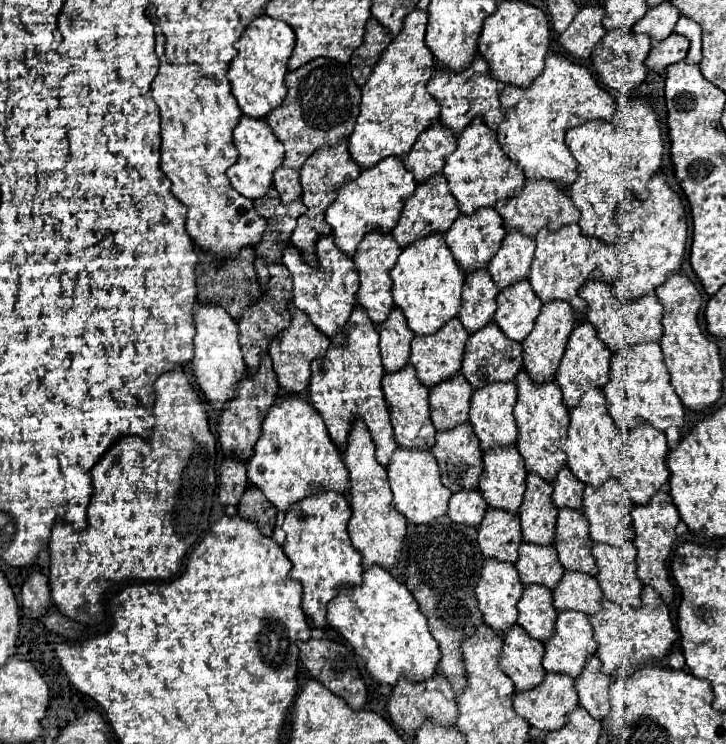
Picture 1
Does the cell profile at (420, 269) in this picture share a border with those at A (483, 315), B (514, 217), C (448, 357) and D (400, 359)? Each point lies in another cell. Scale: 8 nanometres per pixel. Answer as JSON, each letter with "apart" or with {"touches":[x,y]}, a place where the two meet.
{"A":{"touches":[461,297]},"B":"apart","C":{"touches":[438,330]},"D":{"touches":[405,319]}}

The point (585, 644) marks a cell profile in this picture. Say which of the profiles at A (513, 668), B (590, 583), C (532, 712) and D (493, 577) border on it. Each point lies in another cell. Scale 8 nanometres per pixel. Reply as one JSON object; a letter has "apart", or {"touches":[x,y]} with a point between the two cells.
{"A":{"touches":[542,658]},"B":{"touches":[574,610]},"C":{"touches":[561,673]},"D":"apart"}

